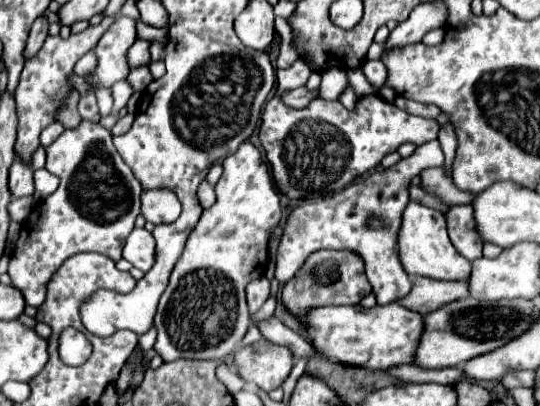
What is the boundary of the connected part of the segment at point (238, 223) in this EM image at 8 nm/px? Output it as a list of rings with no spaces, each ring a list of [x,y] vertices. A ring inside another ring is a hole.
[[[243,143],[231,157],[227,157],[227,161],[223,161],[223,175],[215,185],[215,193],[215,205],[203,211],[199,223],[191,231],[191,237],[187,239],[187,245],[173,267],[169,285],[159,299],[155,315],[157,341],[153,349],[157,351],[157,355],[161,355],[163,361],[223,359],[235,351],[237,343],[245,337],[251,325],[245,287],[249,281],[265,273],[269,261],[267,243],[271,237],[271,229],[277,227],[281,221],[279,193],[257,147],[253,147],[251,143]]]

